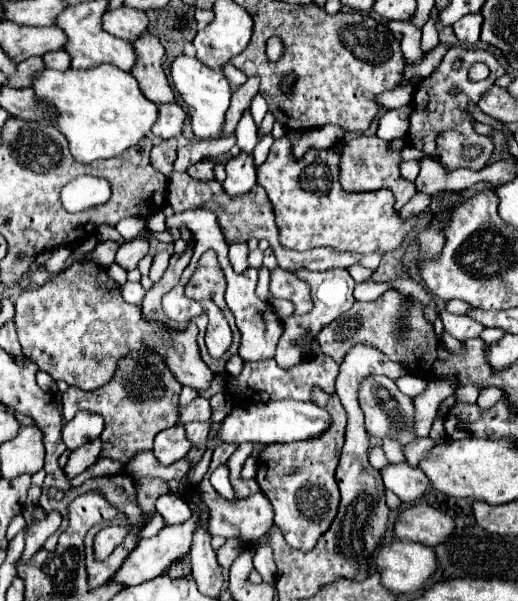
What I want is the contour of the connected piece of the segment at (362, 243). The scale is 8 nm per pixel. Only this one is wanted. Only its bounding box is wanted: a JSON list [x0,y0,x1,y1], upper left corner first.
[258,137,416,253]

